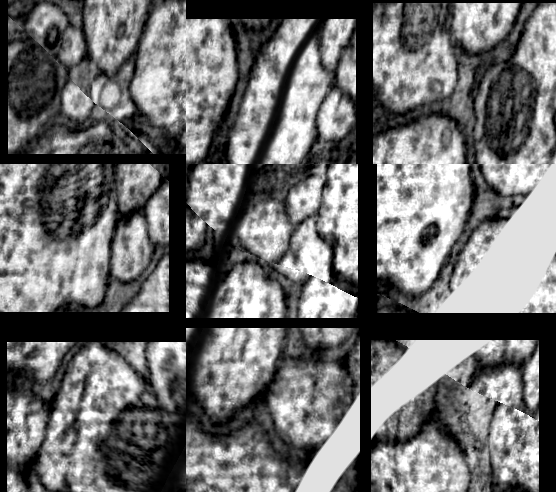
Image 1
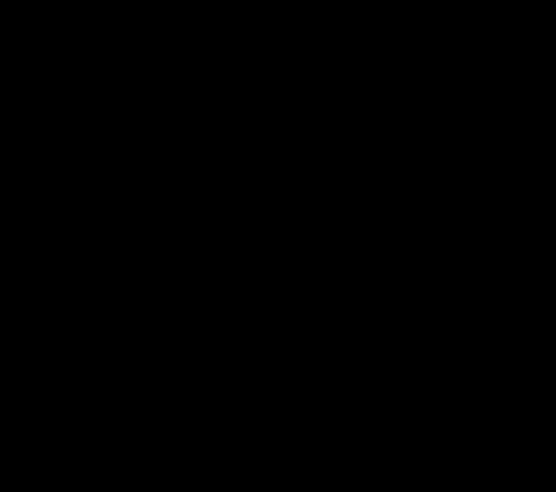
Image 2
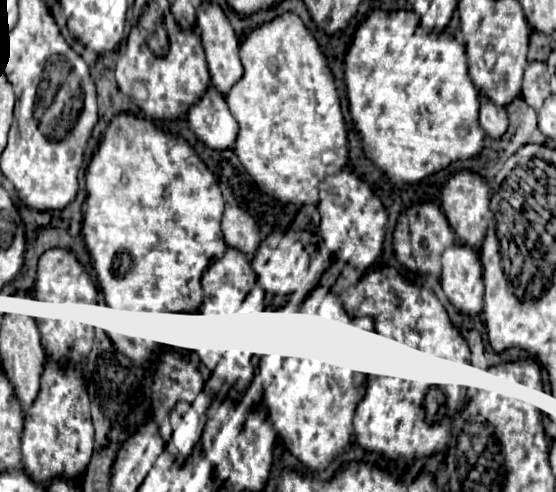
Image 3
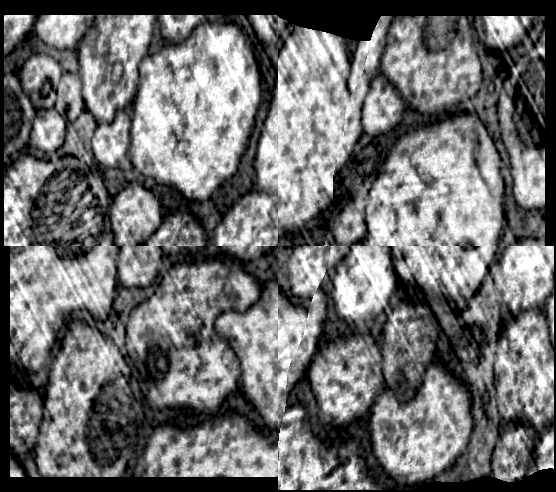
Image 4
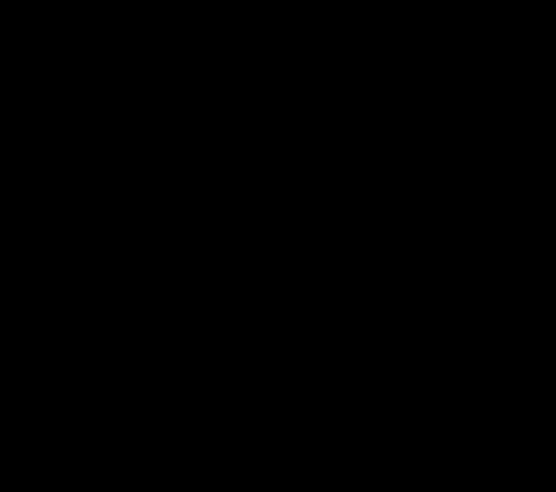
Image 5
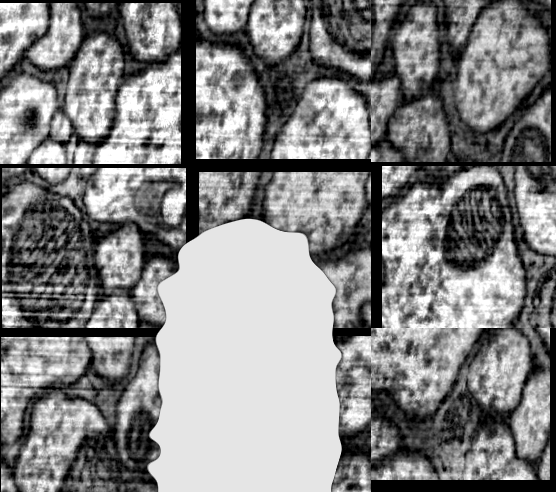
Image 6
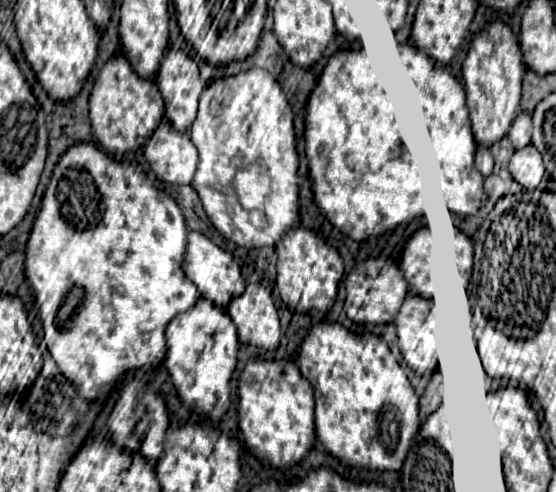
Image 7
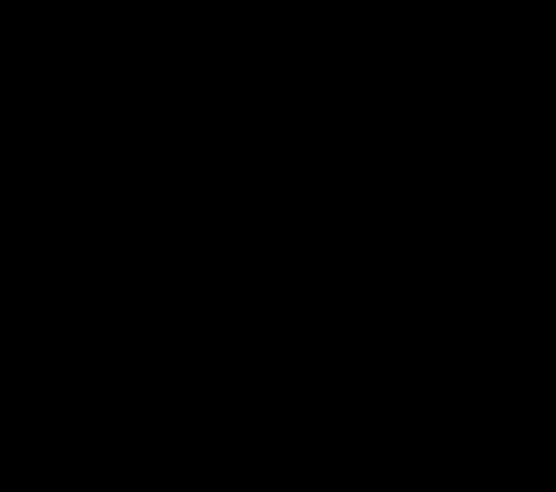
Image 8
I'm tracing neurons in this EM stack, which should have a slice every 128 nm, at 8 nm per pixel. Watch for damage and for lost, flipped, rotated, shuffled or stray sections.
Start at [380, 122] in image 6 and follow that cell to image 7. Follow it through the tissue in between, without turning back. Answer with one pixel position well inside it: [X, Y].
[179, 80]

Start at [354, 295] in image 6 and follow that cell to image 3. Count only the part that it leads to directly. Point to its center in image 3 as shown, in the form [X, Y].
[239, 231]

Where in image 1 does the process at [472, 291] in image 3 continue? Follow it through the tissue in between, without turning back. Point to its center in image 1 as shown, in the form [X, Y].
[132, 253]

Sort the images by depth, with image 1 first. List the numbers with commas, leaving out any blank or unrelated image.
1, 4, 3, 7, 6

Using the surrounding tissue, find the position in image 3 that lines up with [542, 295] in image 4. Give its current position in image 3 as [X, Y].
[50, 324]

